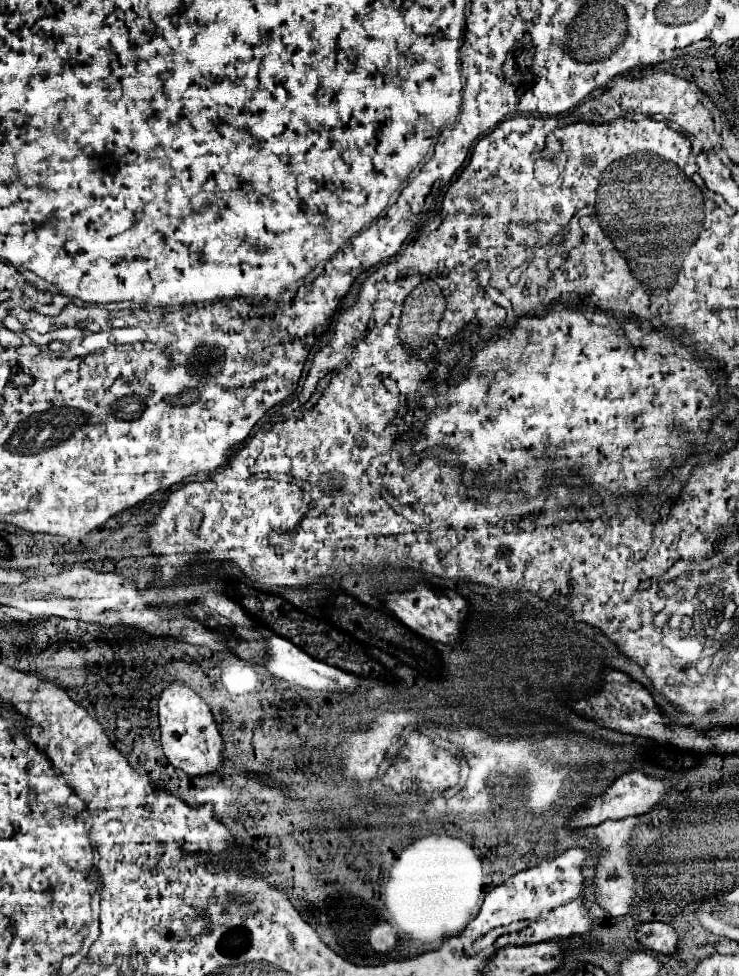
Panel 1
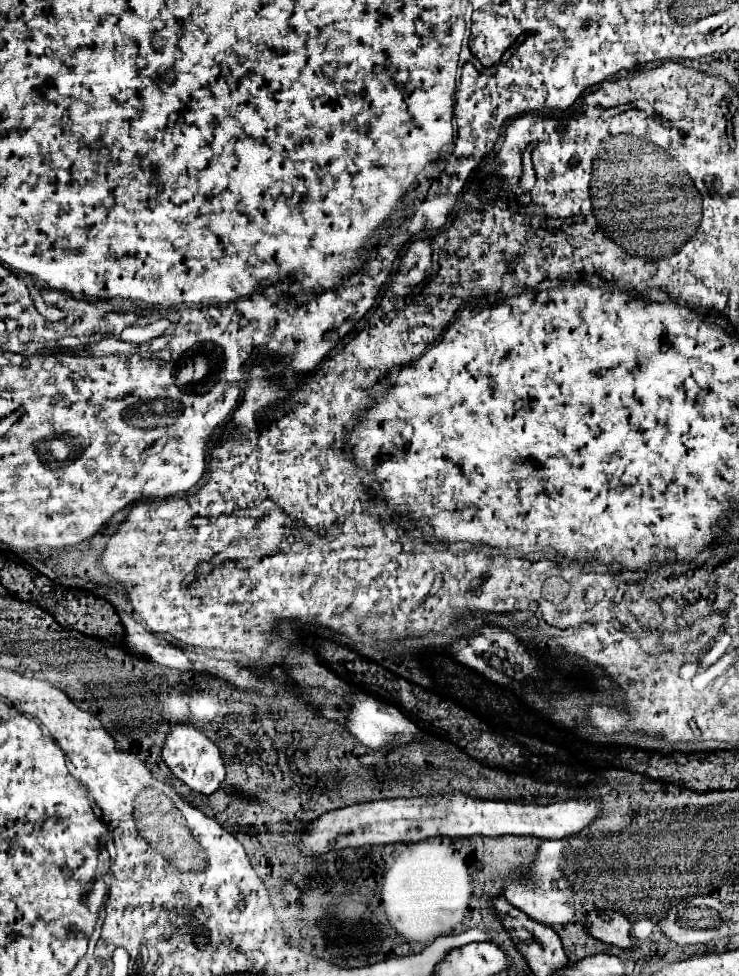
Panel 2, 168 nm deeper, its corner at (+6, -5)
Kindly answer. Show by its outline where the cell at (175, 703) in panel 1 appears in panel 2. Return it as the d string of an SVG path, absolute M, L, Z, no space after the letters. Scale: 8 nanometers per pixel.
M191 723L171 725L171 729L165 737L165 745L163 745L161 755L163 755L163 761L167 763L167 767L171 769L171 773L197 793L211 795L219 789L219 785L225 779L225 767L223 767L223 759L221 759L217 745Z

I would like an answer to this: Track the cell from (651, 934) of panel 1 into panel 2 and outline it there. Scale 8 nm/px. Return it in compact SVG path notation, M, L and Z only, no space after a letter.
M591 911L587 919L589 933L605 943L619 945L621 949L631 949L637 945L635 937L631 935L631 923L627 917L607 911L607 917L603 917L599 911Z

